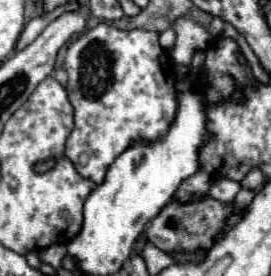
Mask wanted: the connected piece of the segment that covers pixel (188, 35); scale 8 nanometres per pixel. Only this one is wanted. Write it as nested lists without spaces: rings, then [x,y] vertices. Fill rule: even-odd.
[[[178,19],[174,29],[176,29],[176,47],[170,55],[174,63],[190,65],[194,51],[206,49],[206,41],[210,41],[212,37],[210,33],[206,33],[204,27],[200,27],[192,19]]]

